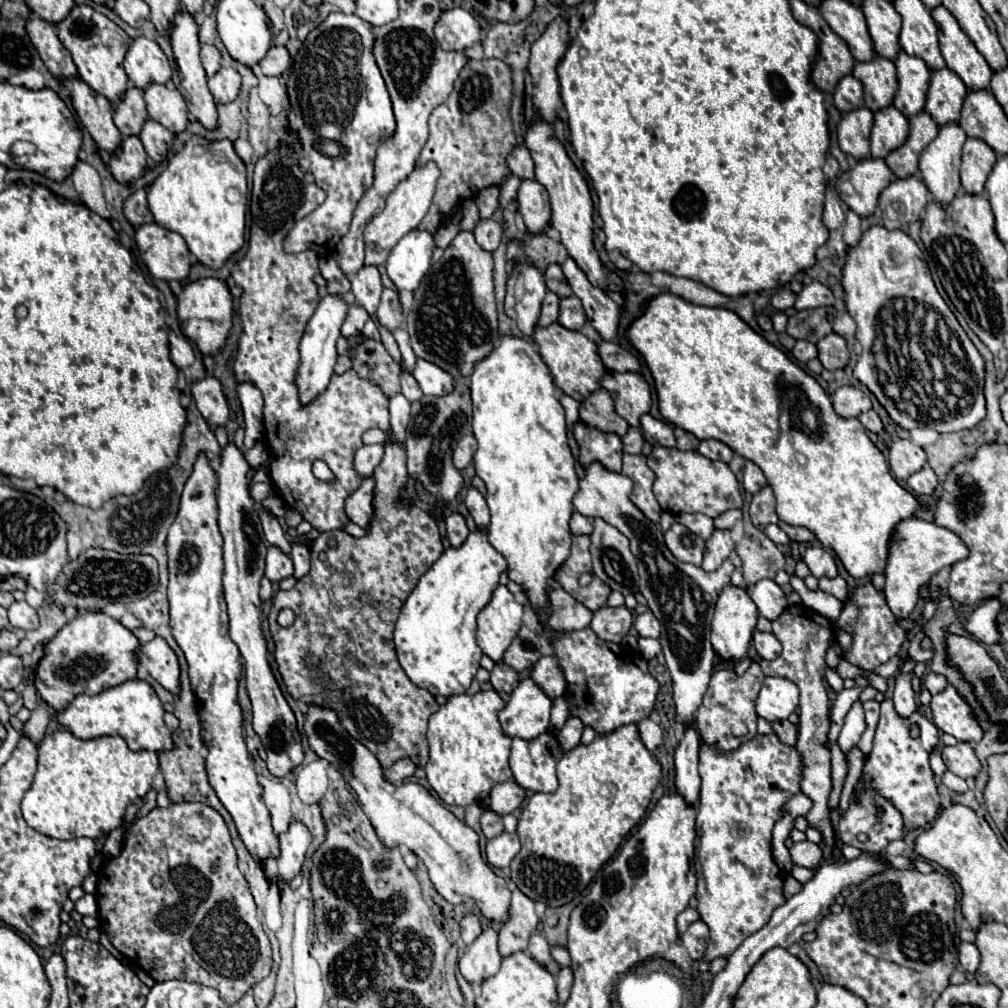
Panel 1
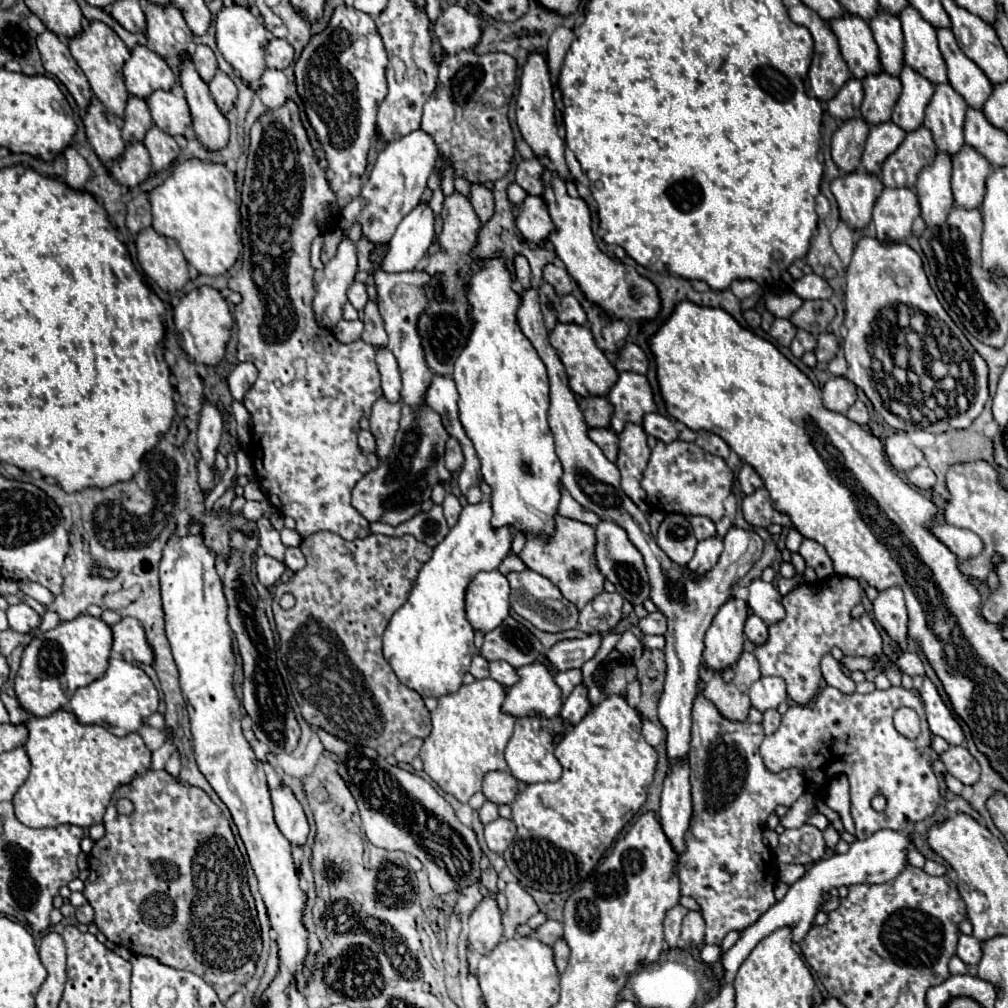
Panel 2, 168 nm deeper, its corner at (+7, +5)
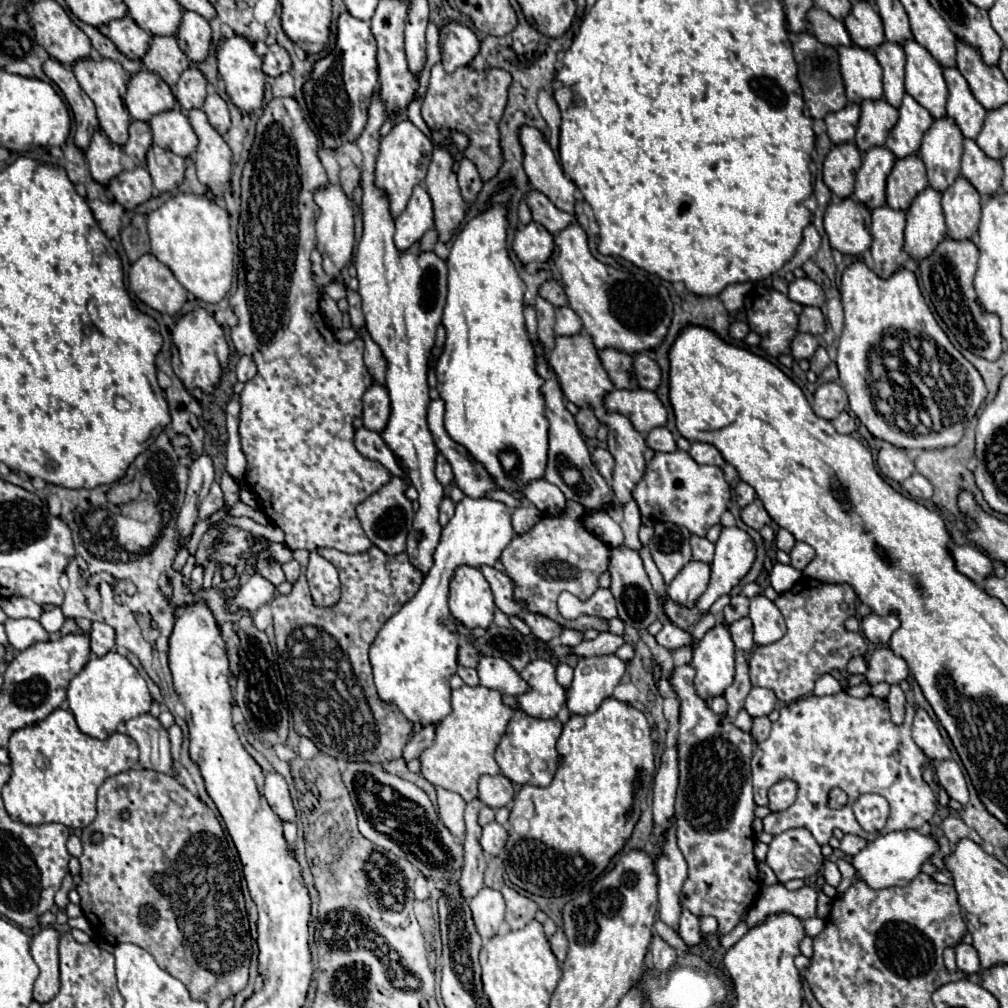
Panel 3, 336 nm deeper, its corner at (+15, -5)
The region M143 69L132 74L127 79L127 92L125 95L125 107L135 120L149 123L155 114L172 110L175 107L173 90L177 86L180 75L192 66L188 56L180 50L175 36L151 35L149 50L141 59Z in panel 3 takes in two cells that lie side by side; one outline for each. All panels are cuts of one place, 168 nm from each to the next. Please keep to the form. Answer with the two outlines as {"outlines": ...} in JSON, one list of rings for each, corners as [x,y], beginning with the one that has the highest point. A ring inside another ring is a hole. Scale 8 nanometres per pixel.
{"outlines":[[[[151,35],[149,50],[141,59],[143,69],[158,75],[174,90],[180,75],[192,66],[188,56],[180,50],[175,36]]],[[[142,69],[127,79],[125,107],[133,119],[149,123],[155,114],[174,109],[175,97],[158,75]]]]}

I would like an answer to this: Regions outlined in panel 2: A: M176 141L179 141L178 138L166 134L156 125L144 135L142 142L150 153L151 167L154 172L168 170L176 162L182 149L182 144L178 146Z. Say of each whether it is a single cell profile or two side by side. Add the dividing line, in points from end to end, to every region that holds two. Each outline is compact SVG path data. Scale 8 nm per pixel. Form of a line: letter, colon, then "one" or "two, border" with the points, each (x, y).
A: one

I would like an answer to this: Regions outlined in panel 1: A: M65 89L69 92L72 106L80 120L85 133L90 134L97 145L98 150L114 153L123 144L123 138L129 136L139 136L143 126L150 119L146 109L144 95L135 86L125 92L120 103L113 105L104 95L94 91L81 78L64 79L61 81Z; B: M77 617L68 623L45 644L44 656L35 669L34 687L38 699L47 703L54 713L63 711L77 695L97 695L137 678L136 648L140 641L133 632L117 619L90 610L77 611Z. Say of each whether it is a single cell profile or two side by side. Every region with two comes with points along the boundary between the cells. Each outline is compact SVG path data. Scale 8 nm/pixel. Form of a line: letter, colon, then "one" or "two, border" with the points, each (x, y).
A: two, border (114, 105), (112, 118), (123, 137)
B: one

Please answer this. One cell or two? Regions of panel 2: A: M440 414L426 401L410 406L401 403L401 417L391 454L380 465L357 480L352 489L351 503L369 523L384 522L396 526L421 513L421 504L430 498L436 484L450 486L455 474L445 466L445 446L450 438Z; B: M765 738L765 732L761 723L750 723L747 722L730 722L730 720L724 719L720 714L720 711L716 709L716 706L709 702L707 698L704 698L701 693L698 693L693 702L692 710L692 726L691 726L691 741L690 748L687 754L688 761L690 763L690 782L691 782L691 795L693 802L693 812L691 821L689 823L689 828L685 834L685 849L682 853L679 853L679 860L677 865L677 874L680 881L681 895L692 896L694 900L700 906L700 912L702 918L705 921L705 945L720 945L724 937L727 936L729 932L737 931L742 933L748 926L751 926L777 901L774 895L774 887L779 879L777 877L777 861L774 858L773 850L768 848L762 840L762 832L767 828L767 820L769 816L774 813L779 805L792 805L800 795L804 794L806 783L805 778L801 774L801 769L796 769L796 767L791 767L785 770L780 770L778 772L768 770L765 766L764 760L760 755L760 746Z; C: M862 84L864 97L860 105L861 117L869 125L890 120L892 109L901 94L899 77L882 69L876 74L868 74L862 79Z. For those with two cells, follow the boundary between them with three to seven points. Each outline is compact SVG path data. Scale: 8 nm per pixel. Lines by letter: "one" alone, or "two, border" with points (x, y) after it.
A: one
B: one
C: one

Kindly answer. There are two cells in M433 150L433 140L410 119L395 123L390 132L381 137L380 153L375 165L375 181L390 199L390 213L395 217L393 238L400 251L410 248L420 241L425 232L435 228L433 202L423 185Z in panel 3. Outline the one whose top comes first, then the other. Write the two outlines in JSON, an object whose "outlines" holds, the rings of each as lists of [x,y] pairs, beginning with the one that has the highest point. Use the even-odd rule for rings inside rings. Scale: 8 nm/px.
{"outlines":[[[[410,119],[395,123],[390,132],[381,137],[380,153],[375,165],[375,181],[390,199],[390,213],[393,217],[399,216],[406,209],[413,188],[425,180],[433,150],[433,140]]],[[[423,183],[412,190],[406,209],[395,217],[394,243],[398,250],[419,242],[425,232],[435,228],[433,202]]]]}

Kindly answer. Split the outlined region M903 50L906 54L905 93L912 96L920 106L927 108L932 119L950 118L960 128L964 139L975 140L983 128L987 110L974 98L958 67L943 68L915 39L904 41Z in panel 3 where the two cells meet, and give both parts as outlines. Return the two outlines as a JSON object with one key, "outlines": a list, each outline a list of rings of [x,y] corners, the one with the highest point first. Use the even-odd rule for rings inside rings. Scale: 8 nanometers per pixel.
{"outlines":[[[[913,40],[904,41],[905,93],[927,108],[934,120],[947,117],[948,88],[940,66],[932,54]]],[[[958,67],[943,68],[943,76],[949,92],[947,118],[954,120],[964,139],[975,140],[983,128],[987,110],[974,98],[968,82],[960,74]]]]}

